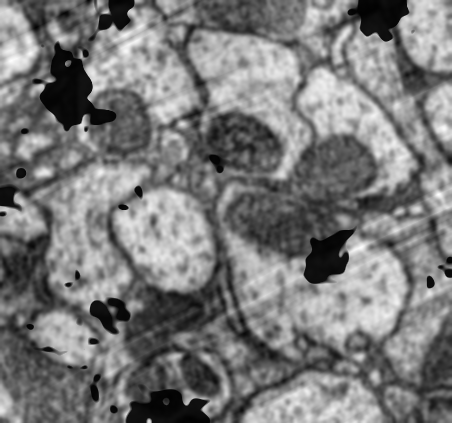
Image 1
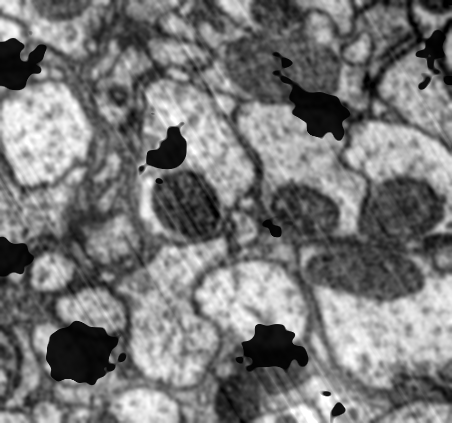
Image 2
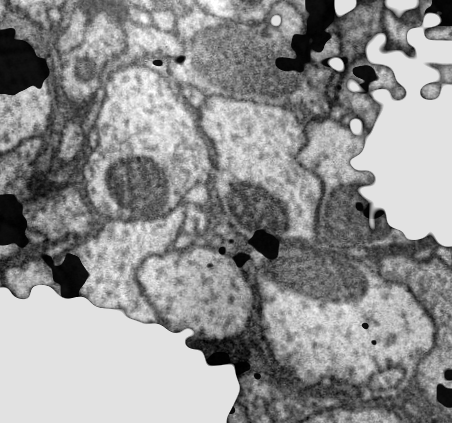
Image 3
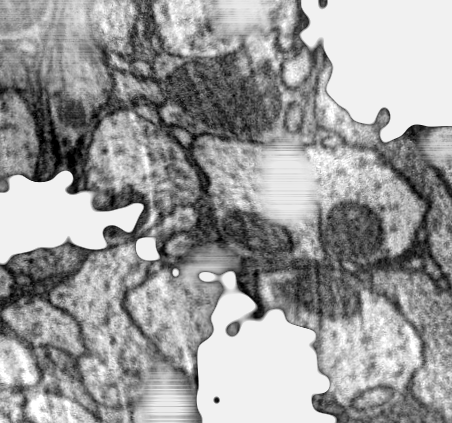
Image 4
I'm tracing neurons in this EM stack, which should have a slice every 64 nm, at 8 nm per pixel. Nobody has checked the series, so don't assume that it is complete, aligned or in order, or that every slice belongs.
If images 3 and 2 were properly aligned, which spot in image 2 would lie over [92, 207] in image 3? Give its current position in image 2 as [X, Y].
[144, 229]

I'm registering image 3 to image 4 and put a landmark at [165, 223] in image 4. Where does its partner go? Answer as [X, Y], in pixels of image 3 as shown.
[183, 202]

